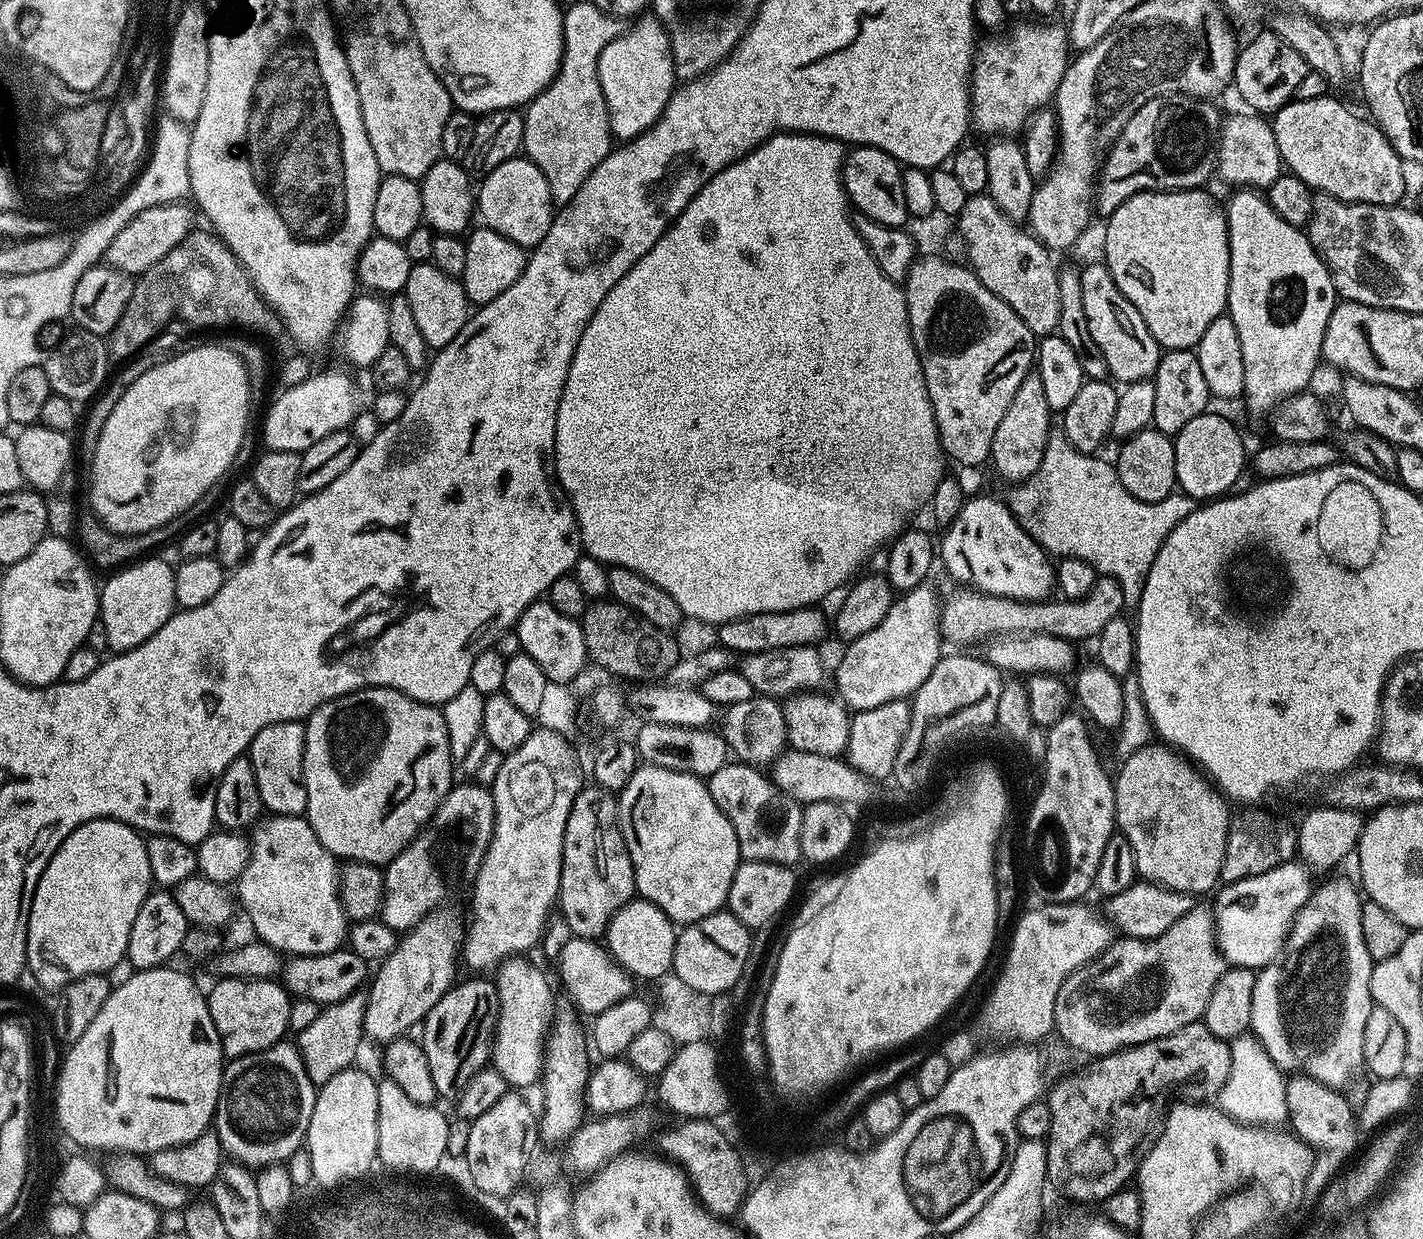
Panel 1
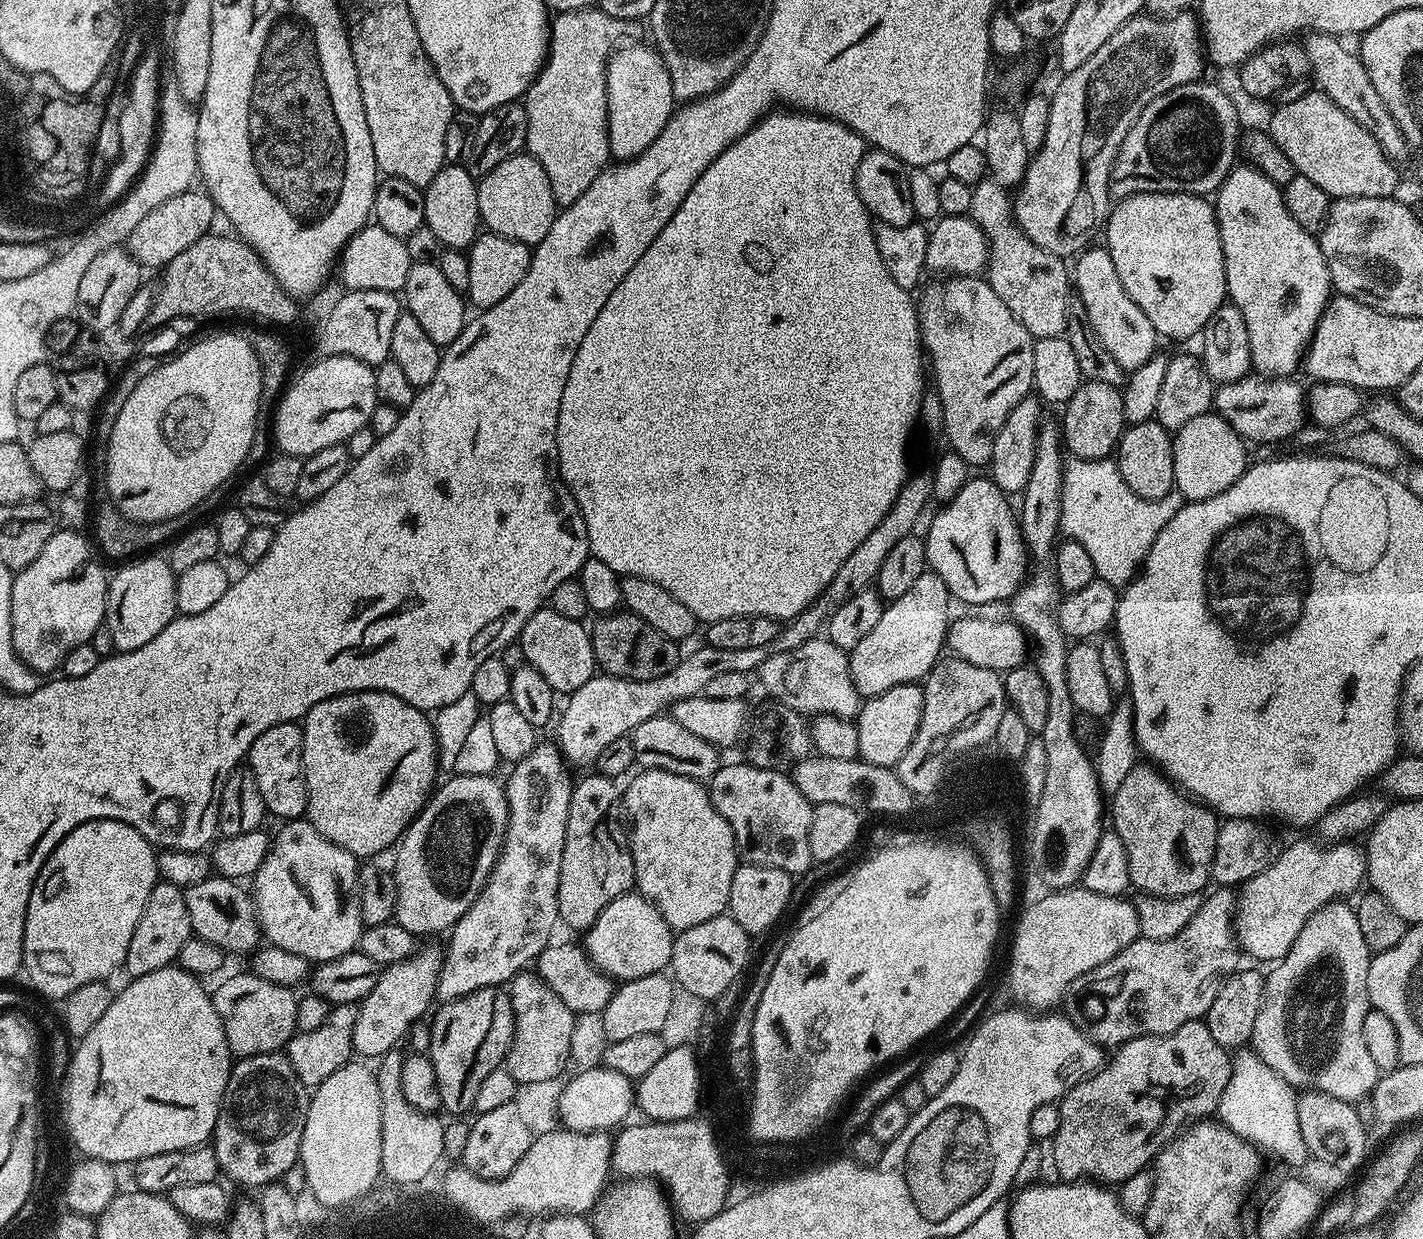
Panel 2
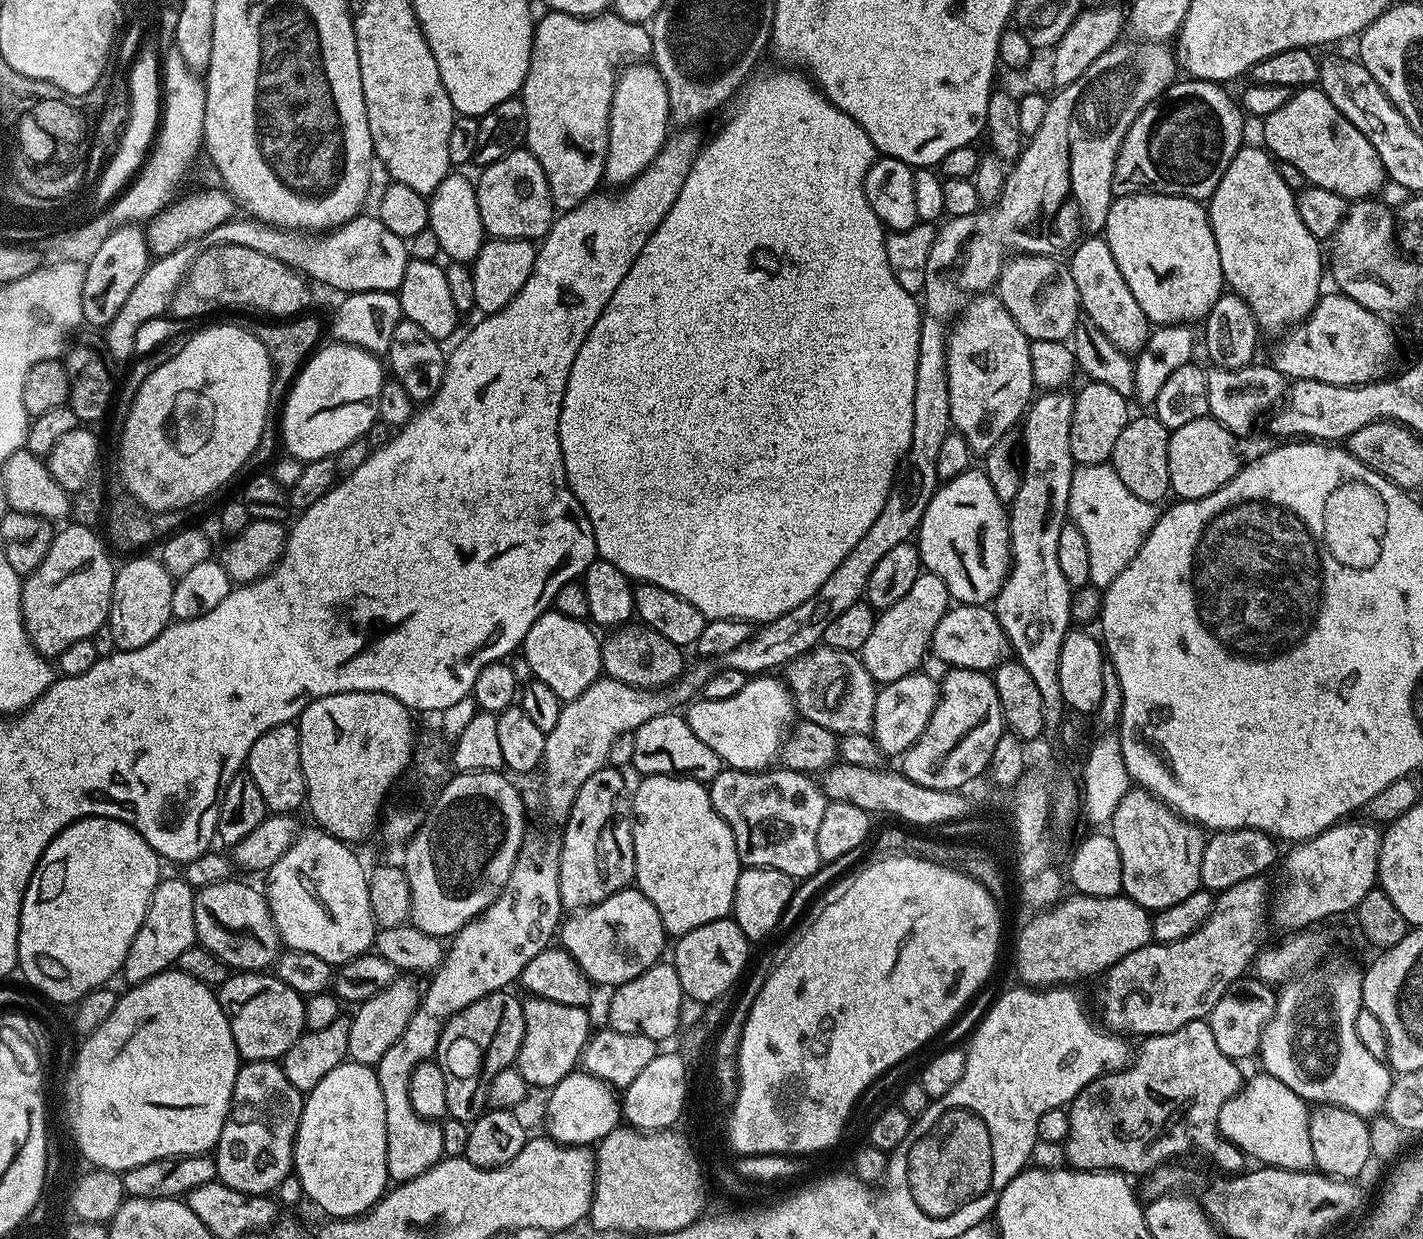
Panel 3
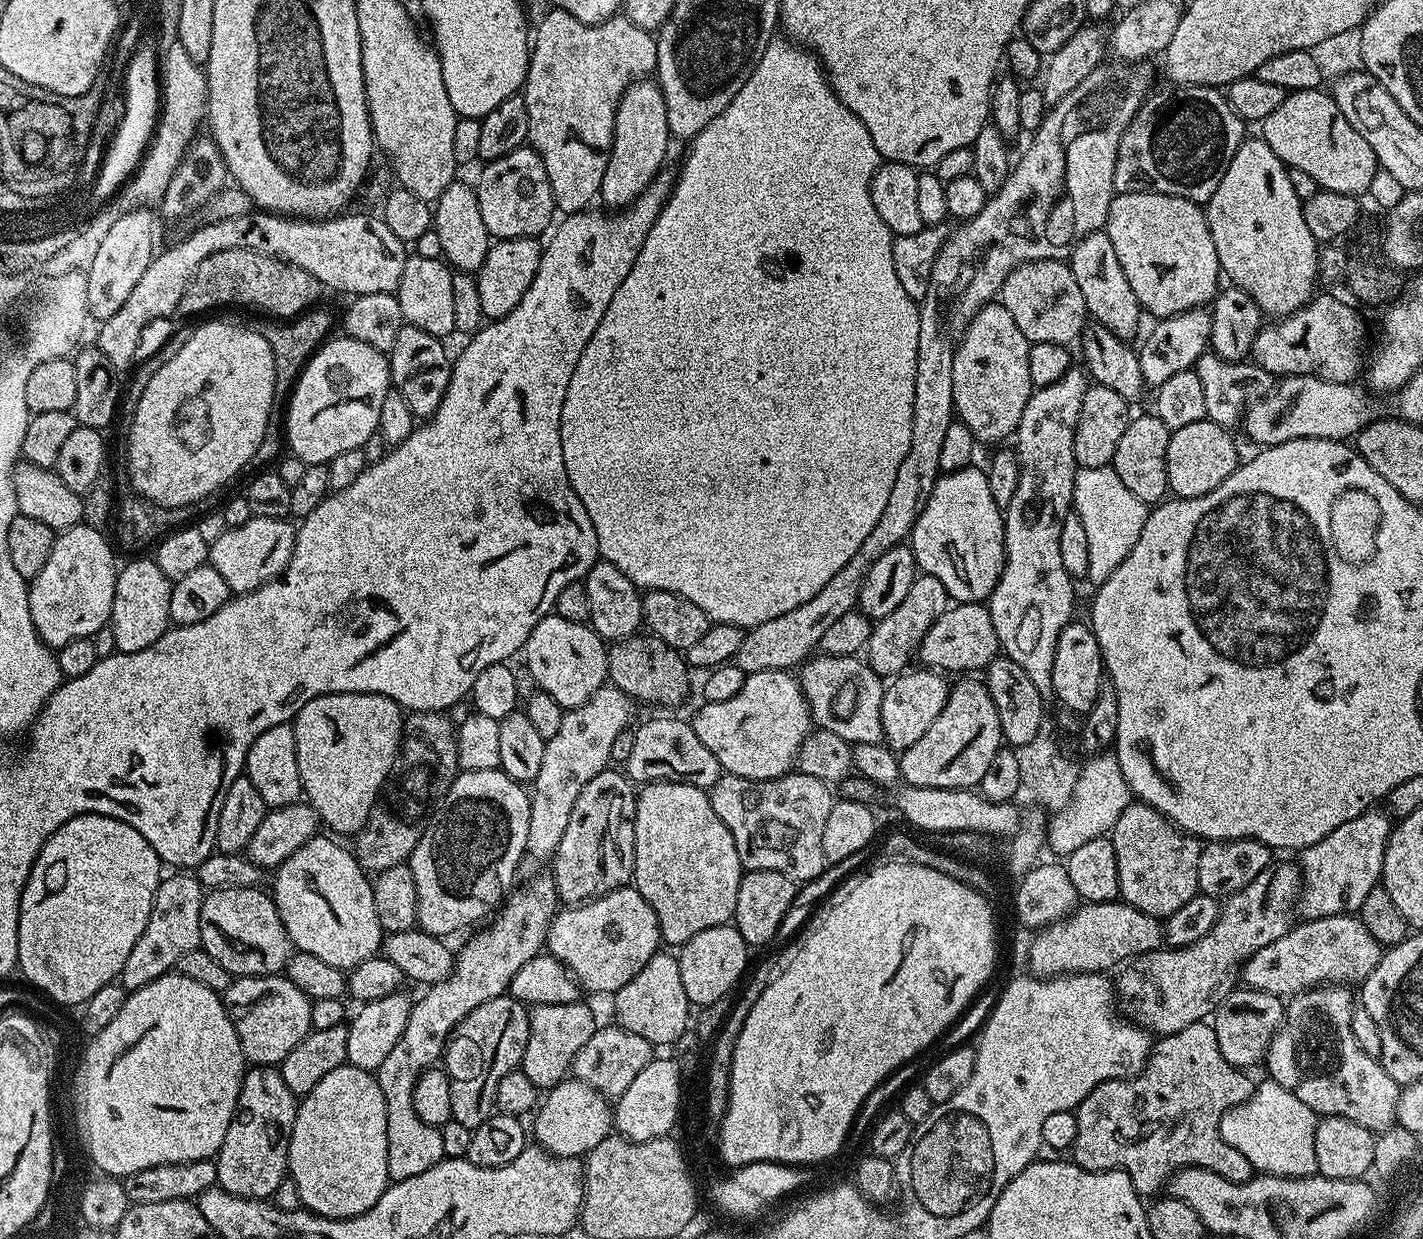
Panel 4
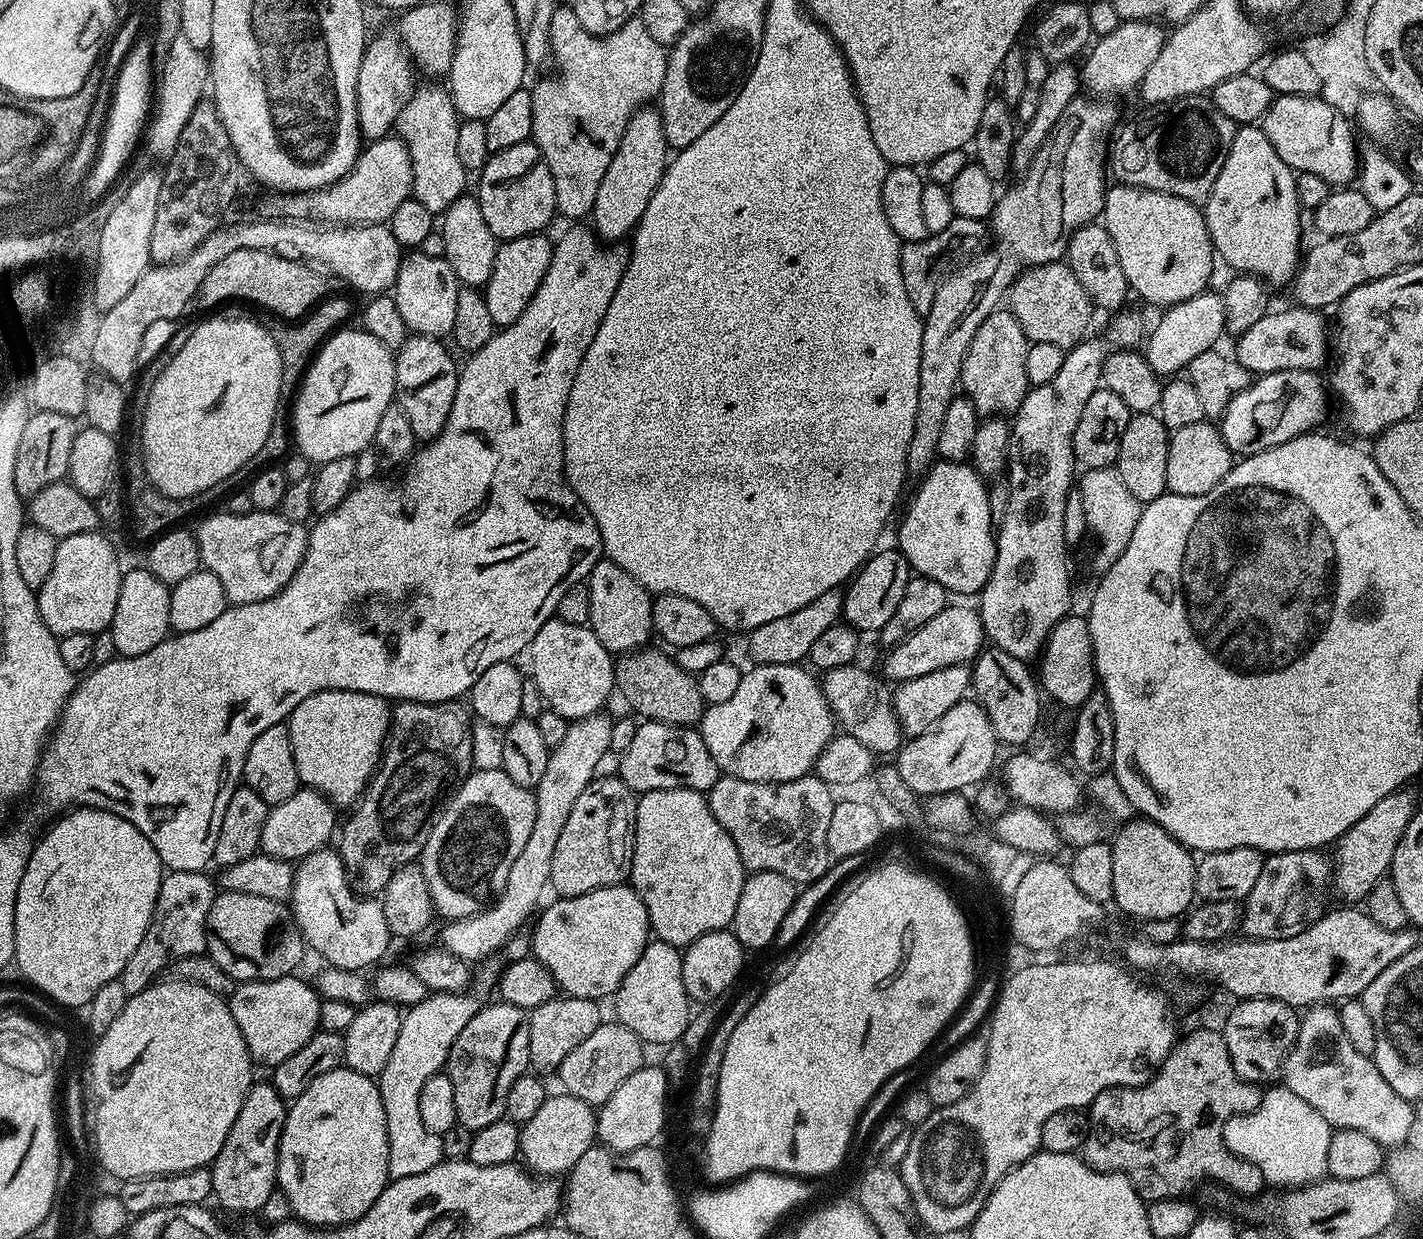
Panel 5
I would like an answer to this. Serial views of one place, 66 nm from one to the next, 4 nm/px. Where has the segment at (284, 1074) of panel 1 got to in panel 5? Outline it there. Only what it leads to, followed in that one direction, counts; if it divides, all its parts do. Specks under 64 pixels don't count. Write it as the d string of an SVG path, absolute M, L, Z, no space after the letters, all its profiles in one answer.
M253 1083L242 1102L242 1110L238 1110L238 1118L234 1118L230 1134L226 1134L226 1142L222 1142L222 1150L210 1165L215 1203L220 1203L232 1212L253 1214L259 1213L260 1208L266 1206L266 1198L270 1198L272 1191L278 1187L278 1146L288 1110L289 1105L280 1097L273 1084Z

